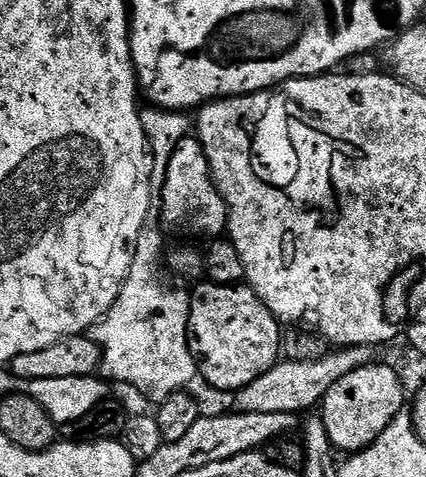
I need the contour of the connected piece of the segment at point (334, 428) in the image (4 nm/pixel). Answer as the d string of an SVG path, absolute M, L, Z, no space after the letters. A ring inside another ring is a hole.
M374 362L359 370L351 370L351 374L339 378L339 382L335 382L335 386L331 386L331 390L327 390L325 399L321 401L319 415L327 426L327 434L331 438L334 449L338 453L352 454L371 447L379 438L379 434L383 434L383 430L387 430L387 426L391 426L391 422L395 422L395 418L402 415L404 408L401 407L404 404L405 388L401 385L400 374L395 369L388 368L385 364Z

